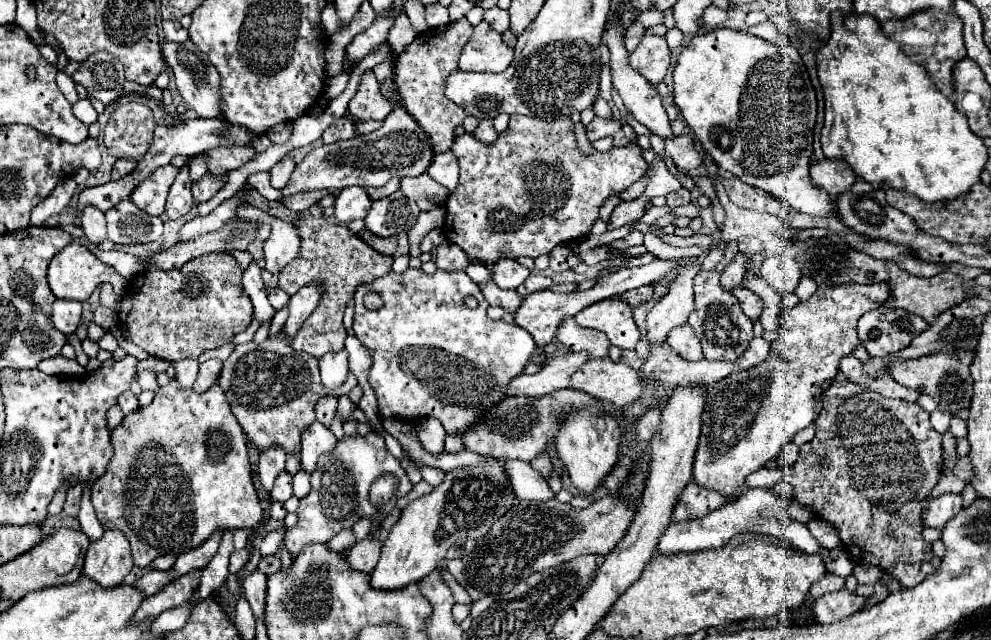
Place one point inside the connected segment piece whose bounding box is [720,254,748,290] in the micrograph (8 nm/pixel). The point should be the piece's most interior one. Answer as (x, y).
(731, 277)

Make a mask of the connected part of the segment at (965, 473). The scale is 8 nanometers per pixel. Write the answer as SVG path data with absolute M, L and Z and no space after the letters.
M958 456L958 460L956 460L952 472L954 472L958 478L962 478L964 482L968 482L968 478L972 478L972 464L970 464L970 458L968 458L968 456Z

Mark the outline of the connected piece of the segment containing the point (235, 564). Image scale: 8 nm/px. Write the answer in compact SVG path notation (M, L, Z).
M234 550L230 556L229 572L237 575L251 556L252 552L248 552L247 550Z

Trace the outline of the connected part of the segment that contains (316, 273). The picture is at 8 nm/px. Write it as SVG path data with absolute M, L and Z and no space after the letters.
M318 206L308 208L302 212L302 222L298 226L300 230L300 256L296 262L290 262L282 274L278 274L278 286L284 292L298 292L302 286L318 284L322 288L322 298L316 310L310 314L310 318L300 328L300 334L294 338L292 348L296 352L306 352L314 358L322 358L328 352L340 352L344 350L346 330L342 324L342 316L346 310L346 304L354 298L354 292L362 284L370 284L372 280L386 276L392 268L394 258L384 256L370 248L358 234L350 232L344 224L330 224L322 218L322 210Z

